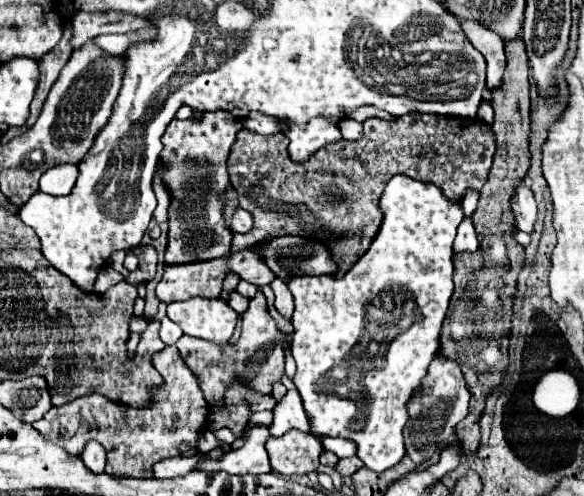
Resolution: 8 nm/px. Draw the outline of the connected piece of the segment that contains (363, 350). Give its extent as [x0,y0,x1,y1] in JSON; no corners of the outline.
[286,174,464,472]

